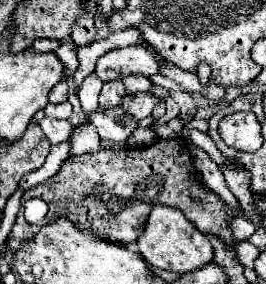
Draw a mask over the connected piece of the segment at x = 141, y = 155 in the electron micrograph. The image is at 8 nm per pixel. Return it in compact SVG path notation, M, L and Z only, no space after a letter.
M178 137L158 139L150 147L124 147L124 149L102 149L96 153L84 153L68 157L56 175L38 183L22 195L22 201L40 197L48 203L46 223L54 217L66 217L76 227L90 231L108 241L134 243L144 229L148 213L154 205L170 205L184 211L184 215L204 233L216 235L228 249L234 249L236 237L232 233L234 209L226 205L214 191L210 191L198 177L192 157Z

